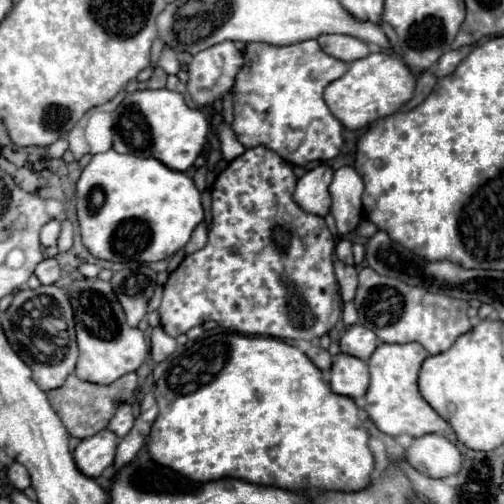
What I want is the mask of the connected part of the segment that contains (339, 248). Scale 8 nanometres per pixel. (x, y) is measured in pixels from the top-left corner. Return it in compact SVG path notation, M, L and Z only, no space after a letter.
M340 239L338 245L336 245L336 257L348 265L354 265L354 259L352 259L352 243L348 239Z

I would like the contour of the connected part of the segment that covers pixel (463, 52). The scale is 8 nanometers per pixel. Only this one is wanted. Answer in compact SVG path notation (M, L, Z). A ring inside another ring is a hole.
M464 45L464 47L460 47L460 49L452 49L452 51L444 53L444 55L438 59L436 67L434 67L436 77L446 77L448 73L452 73L452 71L456 69L456 65L470 53L470 49L472 49L470 45Z

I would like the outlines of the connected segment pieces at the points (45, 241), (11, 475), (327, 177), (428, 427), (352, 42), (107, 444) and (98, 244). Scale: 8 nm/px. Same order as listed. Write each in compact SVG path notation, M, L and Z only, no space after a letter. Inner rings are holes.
M50 221L42 227L42 233L40 233L40 241L44 247L54 247L56 241L58 241L58 235L60 235L60 221Z
M10 463L10 465L8 465L8 471L6 471L6 477L8 477L8 481L10 481L16 489L20 489L20 491L24 491L26 487L30 487L28 471L26 471L24 465L20 465L20 463Z
M318 165L298 179L296 191L294 191L294 201L306 213L314 213L320 217L328 215L328 205L332 201L328 197L328 185L332 181L332 173L334 171L328 165Z
M382 343L366 361L370 369L370 385L366 391L366 413L374 421L374 425L392 437L410 435L422 437L428 433L446 433L448 423L424 401L418 391L418 371L422 361L428 357L428 351L420 343L404 343L390 345Z
M320 35L318 43L324 49L324 53L346 63L356 61L360 57L368 57L370 53L370 47L364 41L350 35Z
M104 429L88 439L82 439L80 445L74 449L74 459L78 469L88 477L98 477L106 467L112 465L116 455L118 437Z
M114 149L94 155L92 161L84 167L76 183L76 197L82 243L94 257L106 261L136 259L140 263L152 263L172 257L178 249L182 249L188 243L194 227L204 219L200 191L186 173L172 171L154 157L142 159L136 155L122 155Z

